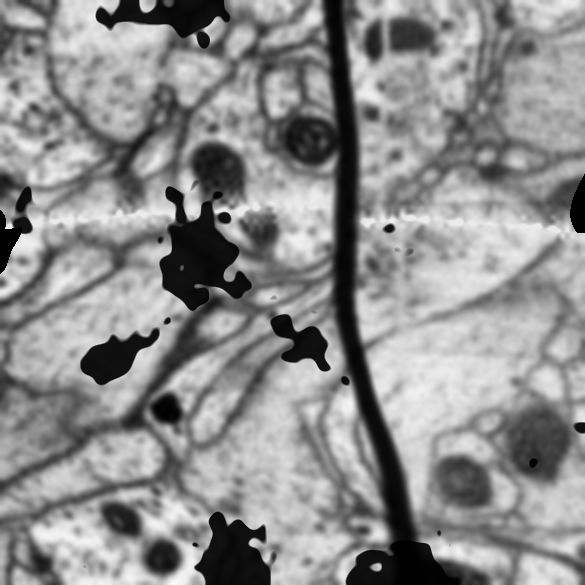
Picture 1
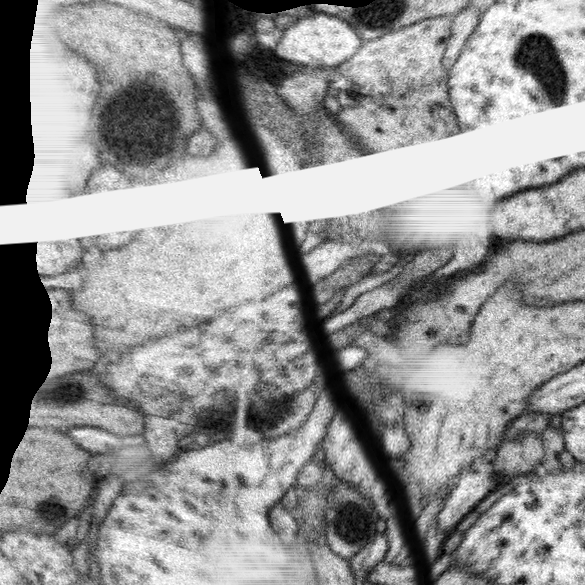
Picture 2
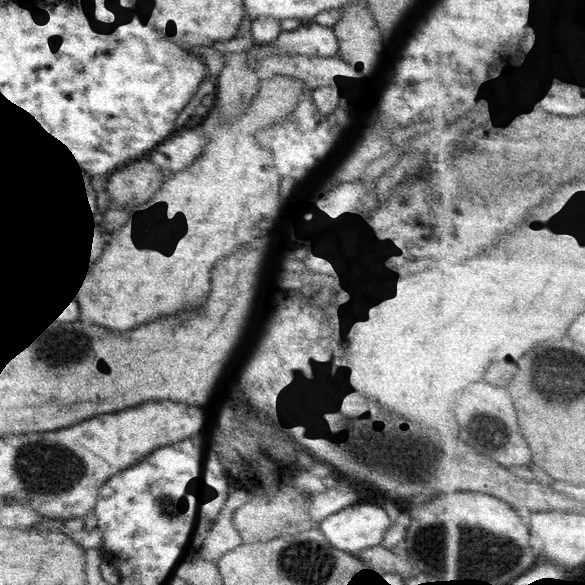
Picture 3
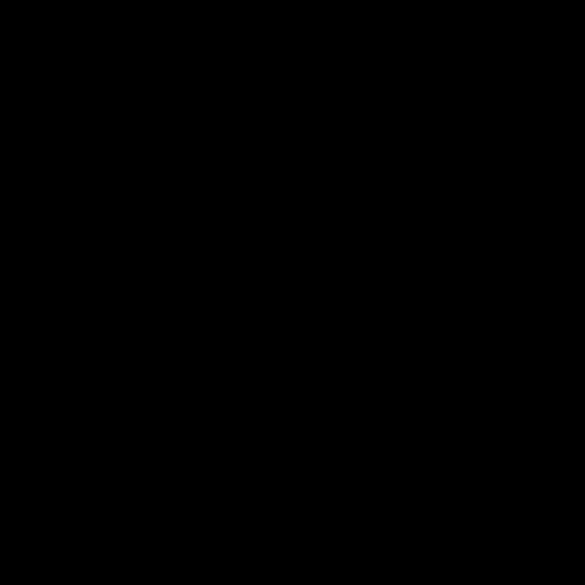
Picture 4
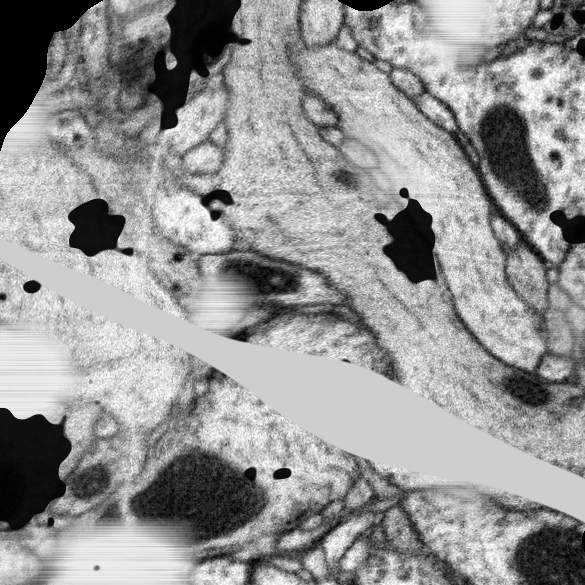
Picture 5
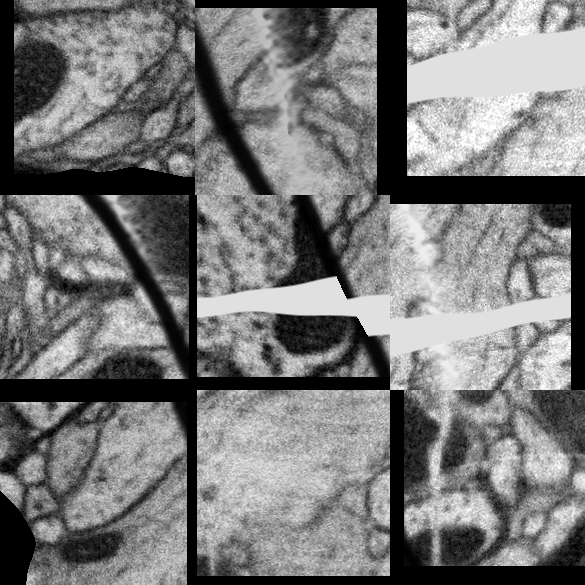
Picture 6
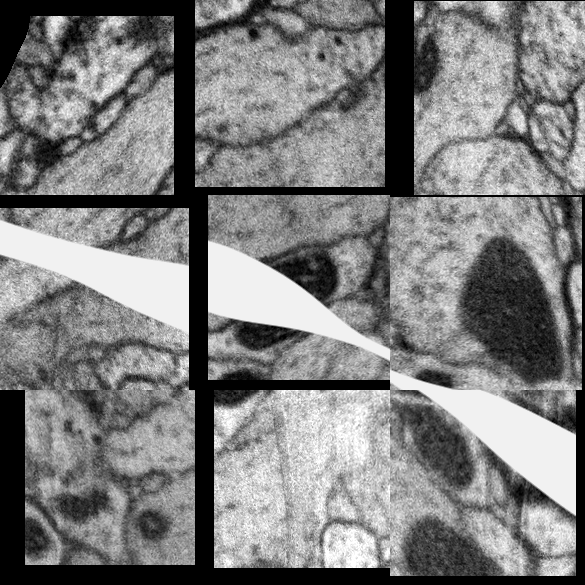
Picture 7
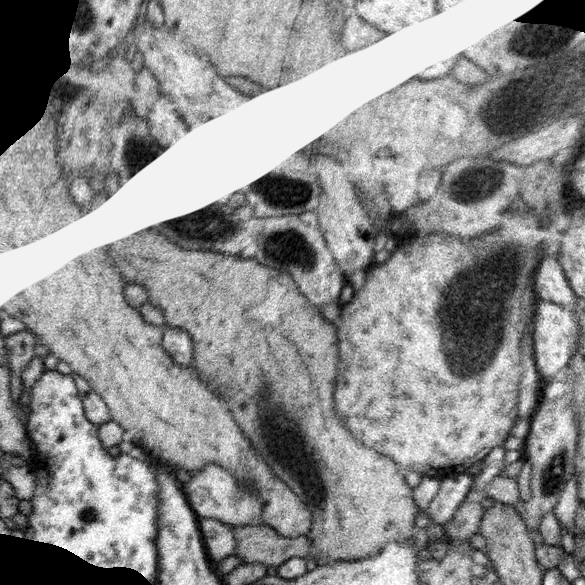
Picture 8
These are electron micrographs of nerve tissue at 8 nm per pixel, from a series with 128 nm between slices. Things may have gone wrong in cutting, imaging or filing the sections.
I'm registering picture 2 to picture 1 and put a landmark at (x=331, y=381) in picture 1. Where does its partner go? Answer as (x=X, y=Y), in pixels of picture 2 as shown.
(x=325, y=260)

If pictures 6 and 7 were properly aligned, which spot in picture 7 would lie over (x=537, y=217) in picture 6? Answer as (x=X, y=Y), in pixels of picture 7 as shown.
(x=85, y=364)

